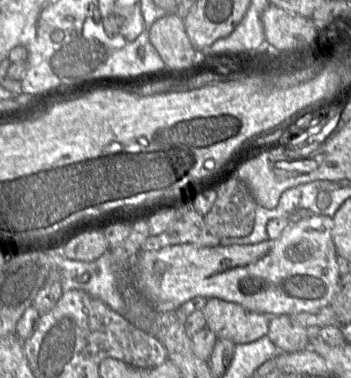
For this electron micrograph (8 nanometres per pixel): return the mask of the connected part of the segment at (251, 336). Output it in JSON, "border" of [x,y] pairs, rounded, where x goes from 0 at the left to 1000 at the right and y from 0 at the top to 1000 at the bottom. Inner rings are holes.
{"border":[[[593,788],[575,817],[587,865],[610,878],[618,894],[652,897],[670,910],[698,910],[729,902],[764,881],[769,836],[698,817],[667,799],[624,788]]]}

